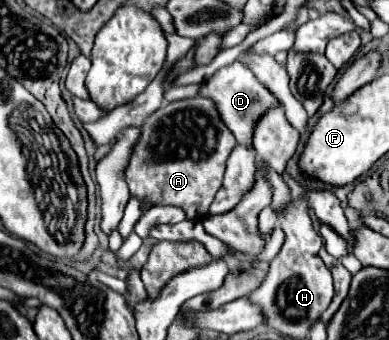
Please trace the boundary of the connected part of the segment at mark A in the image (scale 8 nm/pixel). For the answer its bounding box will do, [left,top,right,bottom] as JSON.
[125,98,235,220]

